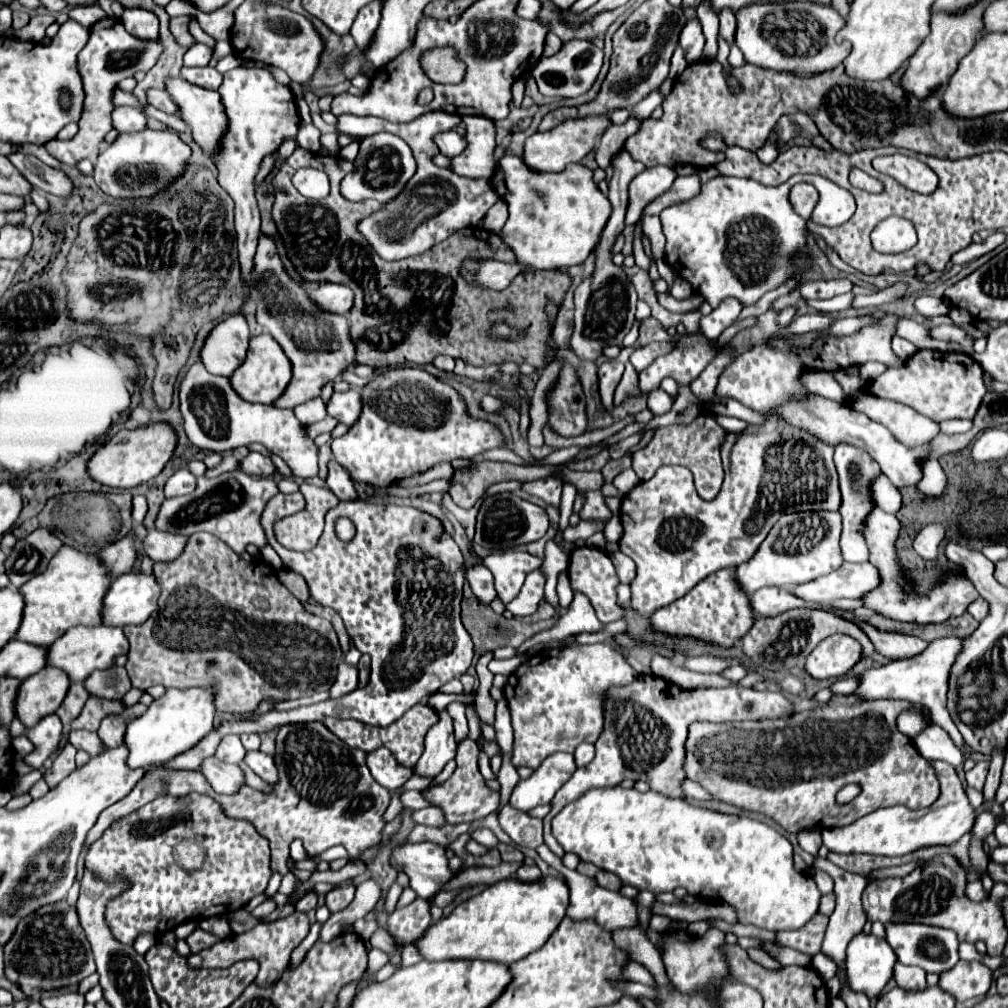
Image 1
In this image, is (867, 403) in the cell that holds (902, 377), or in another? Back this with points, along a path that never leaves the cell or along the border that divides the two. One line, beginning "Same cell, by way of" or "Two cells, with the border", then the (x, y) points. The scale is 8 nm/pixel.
Two cells, with the border (865, 392), (871, 393), (873, 396), (909, 405), (917, 410), (919, 414), (928, 416), (931, 420), (939, 423)

